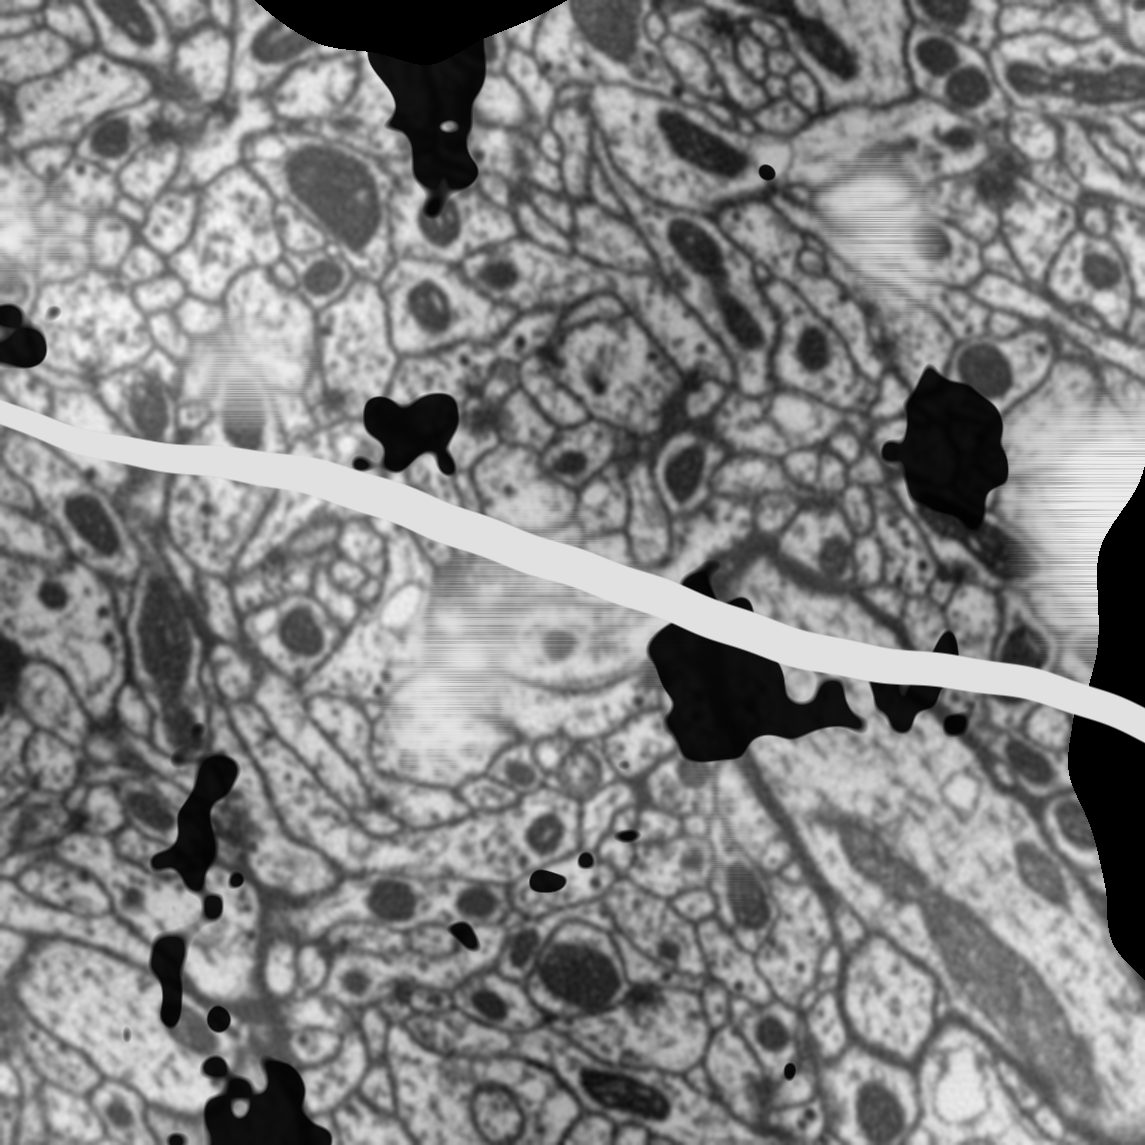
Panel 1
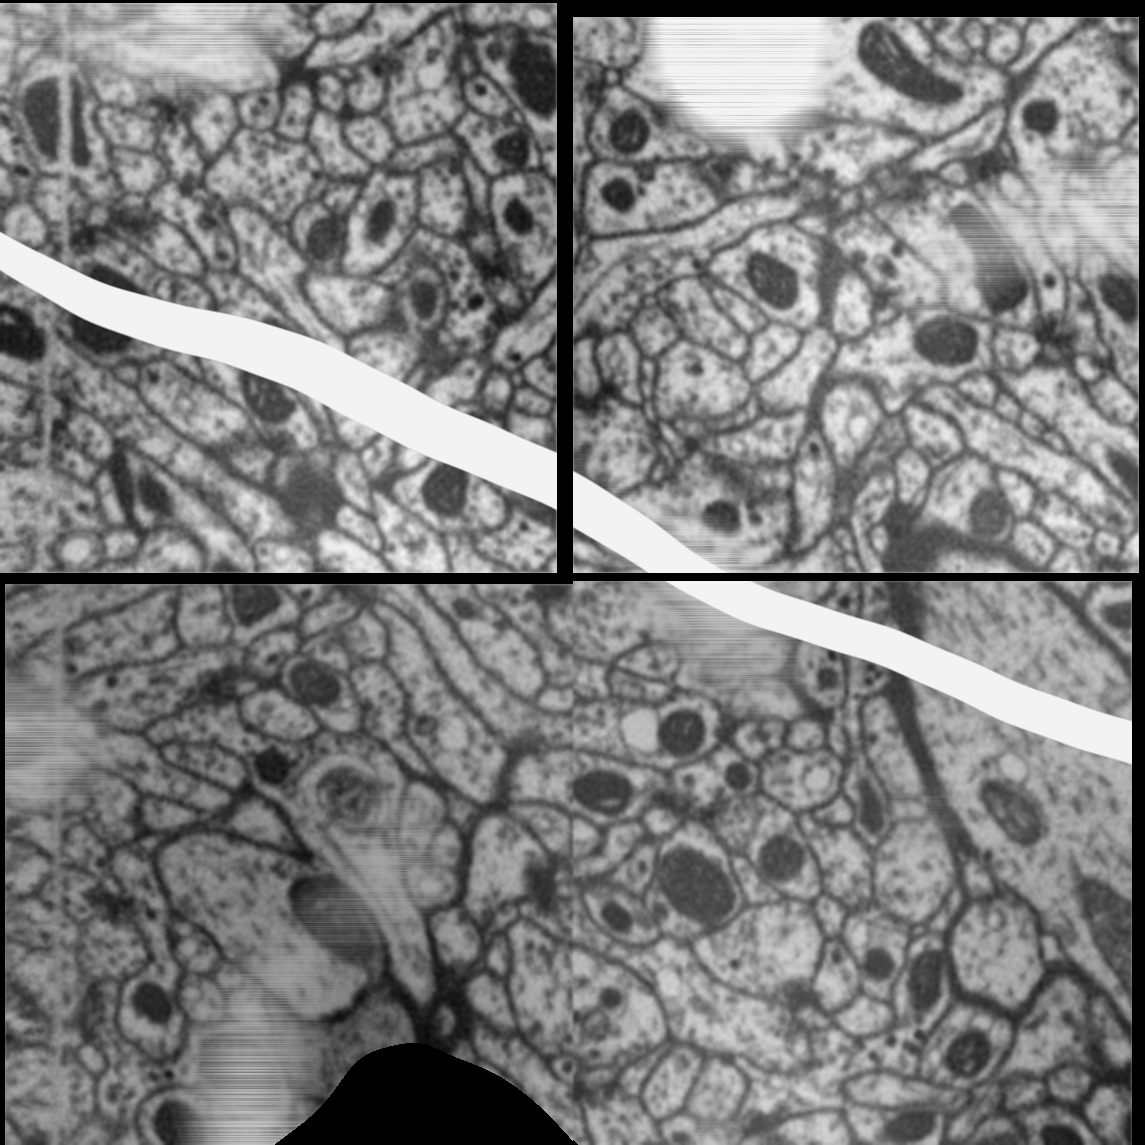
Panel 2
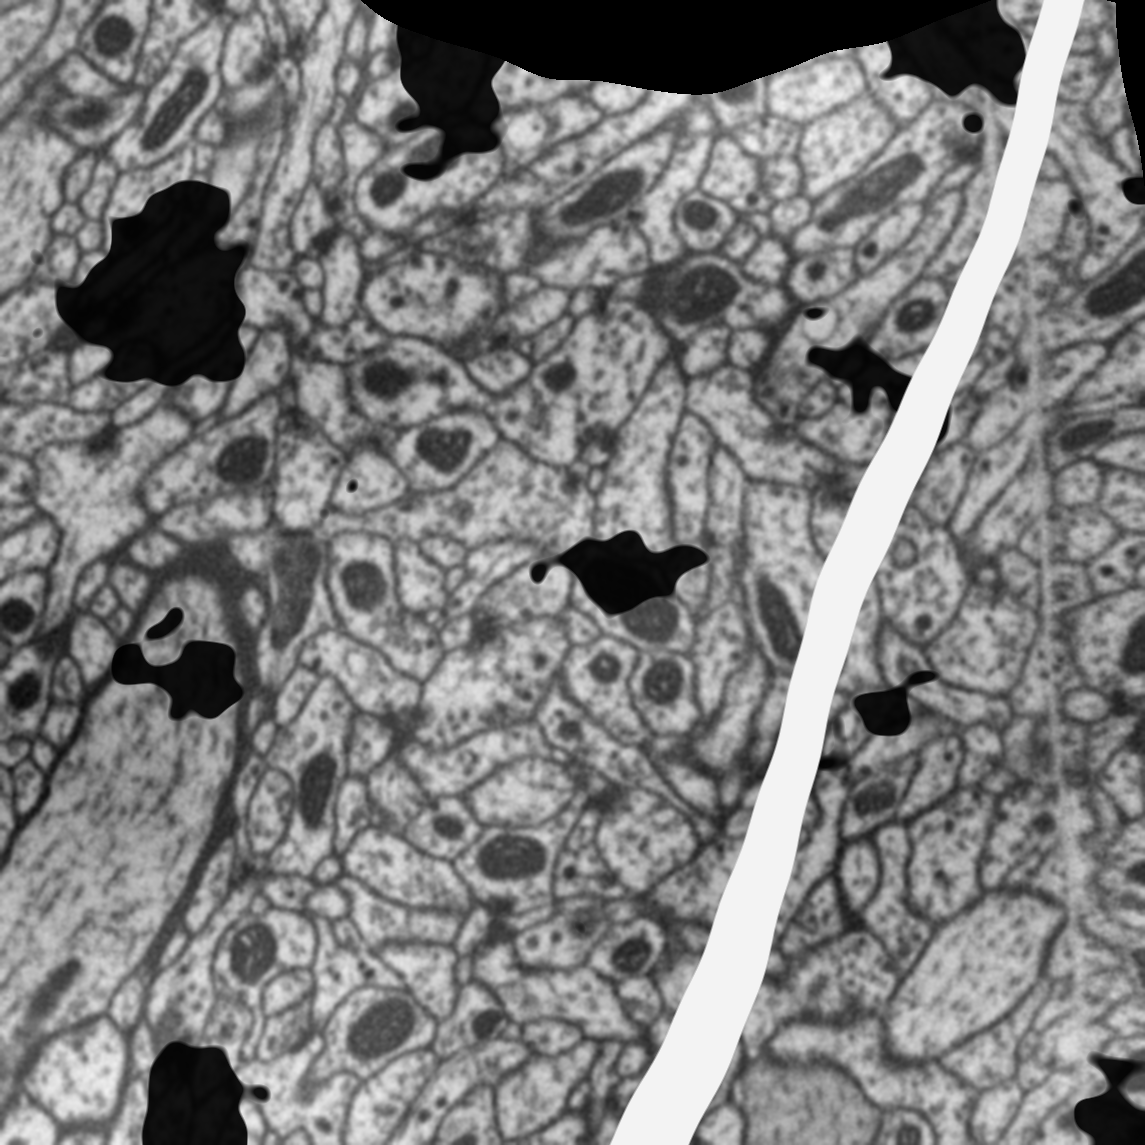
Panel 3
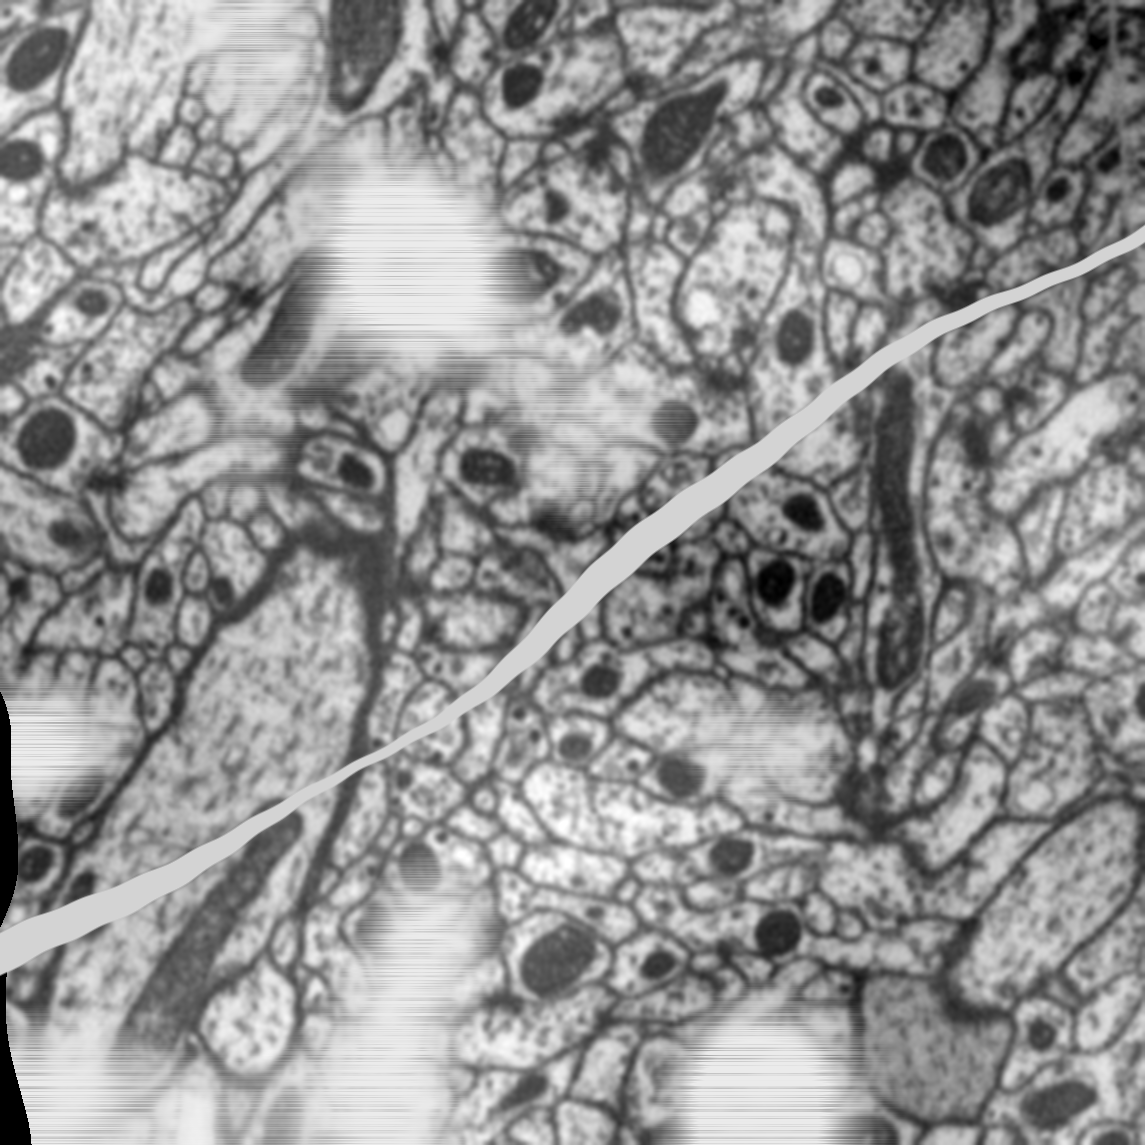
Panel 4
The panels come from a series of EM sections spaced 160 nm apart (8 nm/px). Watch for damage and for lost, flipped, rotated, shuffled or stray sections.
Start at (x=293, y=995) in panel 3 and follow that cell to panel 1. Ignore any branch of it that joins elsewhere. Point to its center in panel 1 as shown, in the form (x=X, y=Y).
(x=696, y=906)

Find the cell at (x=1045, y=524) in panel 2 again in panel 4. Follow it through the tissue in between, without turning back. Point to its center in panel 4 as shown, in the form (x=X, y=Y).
(x=160, y=586)

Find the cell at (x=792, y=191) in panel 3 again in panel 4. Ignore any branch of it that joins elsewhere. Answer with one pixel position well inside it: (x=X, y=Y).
(x=880, y=63)

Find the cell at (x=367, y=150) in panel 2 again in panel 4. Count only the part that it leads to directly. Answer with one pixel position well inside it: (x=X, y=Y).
(x=873, y=231)

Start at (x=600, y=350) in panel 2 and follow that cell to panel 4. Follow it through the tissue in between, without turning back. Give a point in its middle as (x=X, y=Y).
(x=627, y=466)

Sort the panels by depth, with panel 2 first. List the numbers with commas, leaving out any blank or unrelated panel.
2, 1, 4, 3

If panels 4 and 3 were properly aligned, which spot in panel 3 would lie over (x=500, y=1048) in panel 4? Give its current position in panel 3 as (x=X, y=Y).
(x=322, y=1125)

